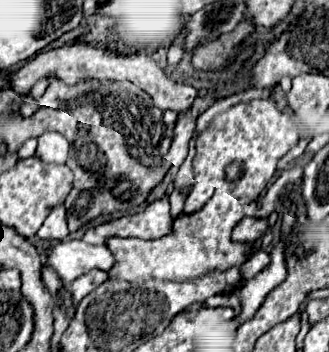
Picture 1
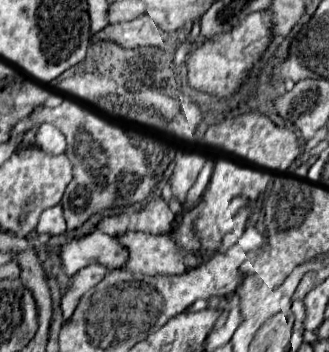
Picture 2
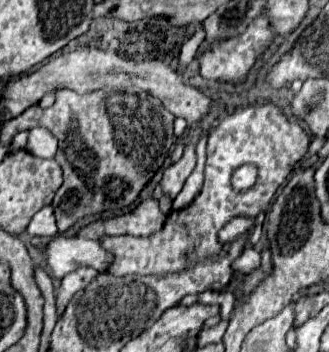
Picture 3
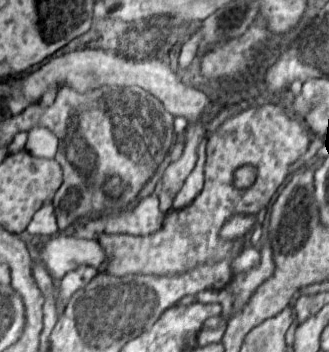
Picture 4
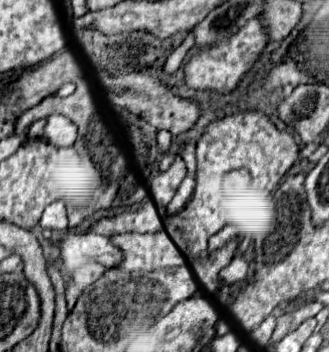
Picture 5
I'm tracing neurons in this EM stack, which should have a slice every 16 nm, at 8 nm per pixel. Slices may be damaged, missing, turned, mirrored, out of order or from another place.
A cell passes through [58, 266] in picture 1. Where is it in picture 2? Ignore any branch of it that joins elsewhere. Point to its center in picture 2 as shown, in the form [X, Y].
[97, 247]

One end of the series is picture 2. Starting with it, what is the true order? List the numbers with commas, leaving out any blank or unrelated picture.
2, 5, 3, 4, 1

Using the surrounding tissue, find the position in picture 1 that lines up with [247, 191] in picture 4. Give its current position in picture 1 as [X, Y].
[236, 186]

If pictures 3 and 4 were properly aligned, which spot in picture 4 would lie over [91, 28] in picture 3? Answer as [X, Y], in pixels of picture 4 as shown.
[91, 28]

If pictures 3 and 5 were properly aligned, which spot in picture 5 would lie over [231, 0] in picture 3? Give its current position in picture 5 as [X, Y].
[221, 7]

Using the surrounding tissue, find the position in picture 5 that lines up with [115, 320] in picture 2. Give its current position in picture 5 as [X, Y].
[115, 315]

